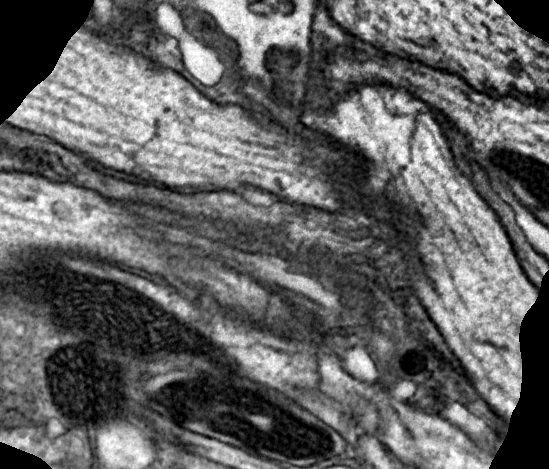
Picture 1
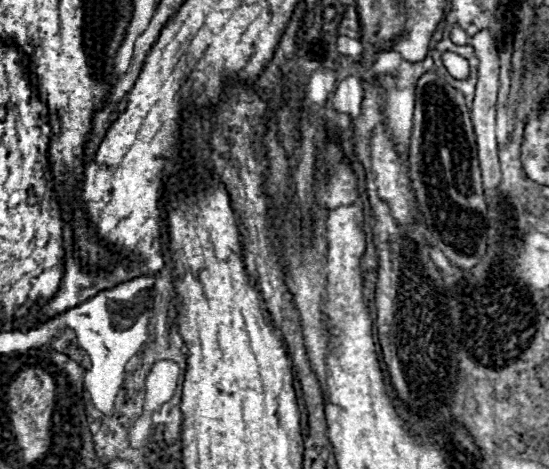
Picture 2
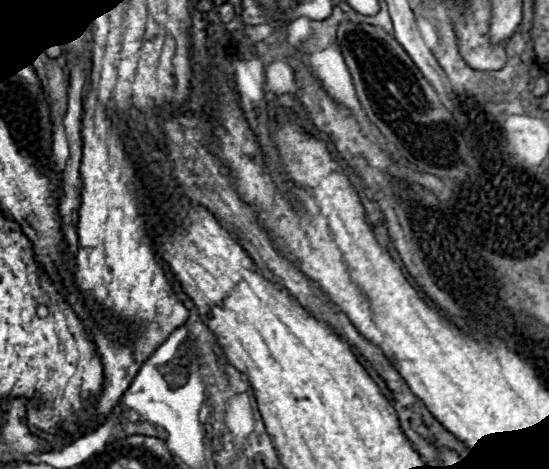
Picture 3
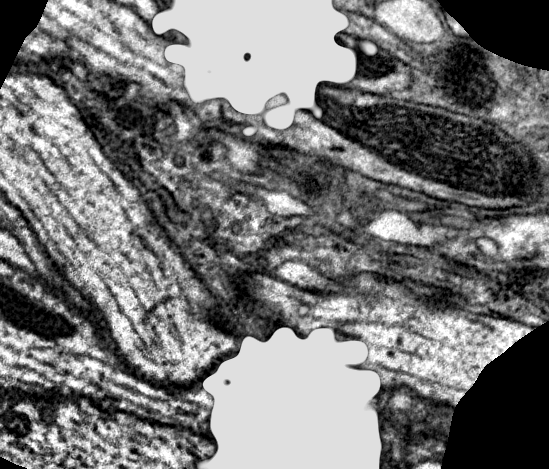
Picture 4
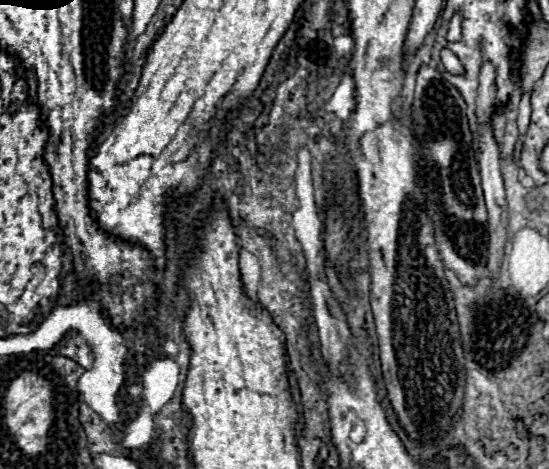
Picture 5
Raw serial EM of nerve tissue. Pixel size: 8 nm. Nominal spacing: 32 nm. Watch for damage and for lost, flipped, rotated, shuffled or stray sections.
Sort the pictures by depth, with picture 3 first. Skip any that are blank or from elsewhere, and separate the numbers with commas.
3, 2, 1, 5, 4

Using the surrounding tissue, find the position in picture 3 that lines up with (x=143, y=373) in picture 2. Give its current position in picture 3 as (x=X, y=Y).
(x=218, y=417)

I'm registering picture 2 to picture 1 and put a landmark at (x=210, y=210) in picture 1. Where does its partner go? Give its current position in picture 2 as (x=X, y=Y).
(x=285, y=303)

